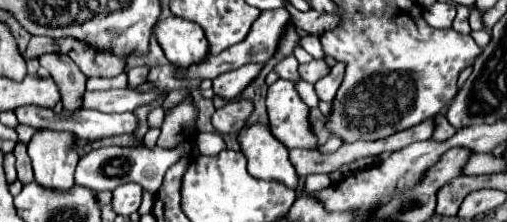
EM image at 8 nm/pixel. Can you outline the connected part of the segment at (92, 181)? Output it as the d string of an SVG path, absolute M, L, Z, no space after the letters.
M185 140L173 148L135 148L135 150L127 150L127 148L99 148L95 152L89 152L87 156L79 158L77 164L77 172L75 172L75 182L83 188L89 188L93 192L101 192L101 190L111 190L117 188L119 184L125 182L135 182L141 184L145 190L149 192L157 192L159 184L163 182L163 176L167 172L167 168L171 168L173 164L177 164L181 158L195 158L199 156L197 144L193 140Z

